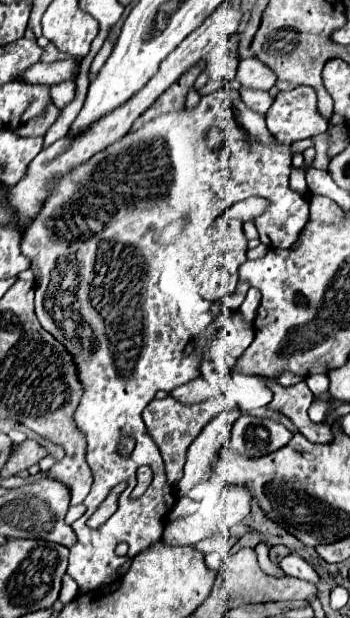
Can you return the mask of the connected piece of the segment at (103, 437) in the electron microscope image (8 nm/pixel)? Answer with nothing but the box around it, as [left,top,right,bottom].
[20,87,328,591]

